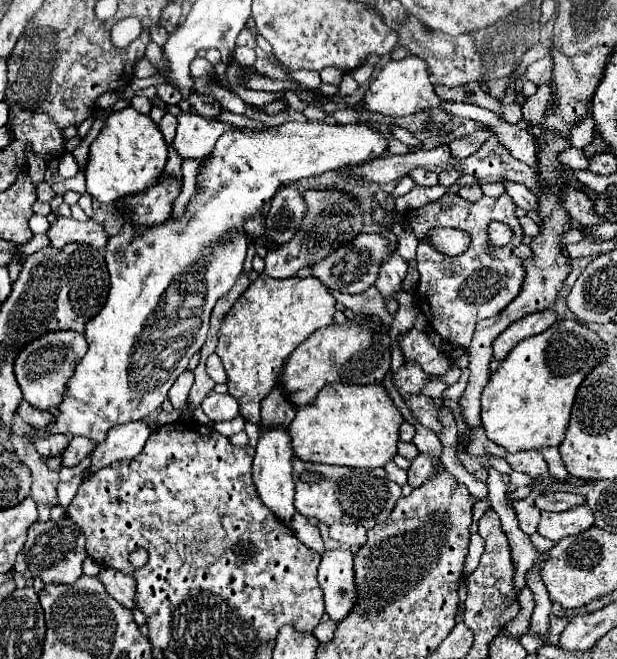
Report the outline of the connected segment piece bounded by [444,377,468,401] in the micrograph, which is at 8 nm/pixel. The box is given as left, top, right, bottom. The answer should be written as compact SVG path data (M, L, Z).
M460 377L460 381L458 381L458 383L454 383L452 387L448 387L448 389L444 391L444 399L460 401L460 399L462 399L462 395L464 395L466 385L468 385L468 381L464 381L464 377Z

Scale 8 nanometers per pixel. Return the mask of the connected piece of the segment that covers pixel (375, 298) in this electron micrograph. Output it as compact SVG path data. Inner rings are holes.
M372 287L360 295L350 295L350 293L332 293L338 303L342 303L346 309L354 313L364 313L364 315L376 315L384 325L392 323L392 315L386 311L384 299L380 297L378 289Z

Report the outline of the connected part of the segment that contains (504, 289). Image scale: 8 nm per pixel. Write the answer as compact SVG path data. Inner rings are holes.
M444 195L434 203L418 207L406 213L416 237L418 237L418 255L416 255L416 269L420 273L418 289L416 289L416 303L420 311L430 321L432 329L448 343L468 349L474 327L478 321L488 319L504 311L520 293L526 277L526 269L522 259L512 253L514 245L522 243L524 231L516 217L516 205L508 195L498 199L482 197L476 203L464 201L458 195ZM492 219L504 221L514 231L514 241L504 247L492 247L488 239L488 223ZM434 227L454 227L462 229L470 235L470 245L458 257L448 257L432 247L426 237Z

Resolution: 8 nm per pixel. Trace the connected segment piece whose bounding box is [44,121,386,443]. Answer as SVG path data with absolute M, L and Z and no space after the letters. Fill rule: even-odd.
M288 121L268 129L236 127L222 133L212 153L200 161L196 193L192 195L184 215L172 215L160 225L140 229L138 225L132 225L132 217L124 213L122 229L118 235L110 237L104 253L110 271L110 293L106 305L86 325L84 337L88 341L88 353L76 365L56 423L44 433L86 435L100 443L110 427L138 421L154 413L166 401L166 393L176 377L186 371L190 357L204 345L210 311L214 309L216 301L232 289L242 271L248 251L244 221L260 215L280 185L298 181L302 177L320 175L344 165L366 163L380 157L384 151L386 141L380 137L380 133L372 131L364 123L326 125L316 121ZM116 251L124 251L126 259L116 261Z

